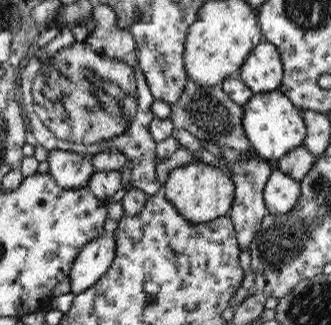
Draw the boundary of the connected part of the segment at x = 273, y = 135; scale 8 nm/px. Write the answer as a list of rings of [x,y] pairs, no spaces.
[[[279,90],[253,94],[253,97],[242,105],[242,126],[250,146],[258,157],[264,161],[279,159],[303,145],[306,139],[306,122],[303,113],[293,102]]]

